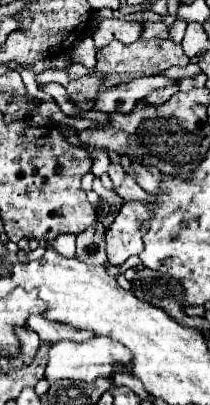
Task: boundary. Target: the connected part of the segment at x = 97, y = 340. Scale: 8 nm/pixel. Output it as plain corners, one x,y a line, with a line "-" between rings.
95,336
87,342
71,342
71,340
59,340
49,346
49,362
45,366
45,378
49,384
55,384
59,380
83,380
93,382
97,376
113,376
115,372
123,370
121,364
127,364
131,360
131,352
105,336

